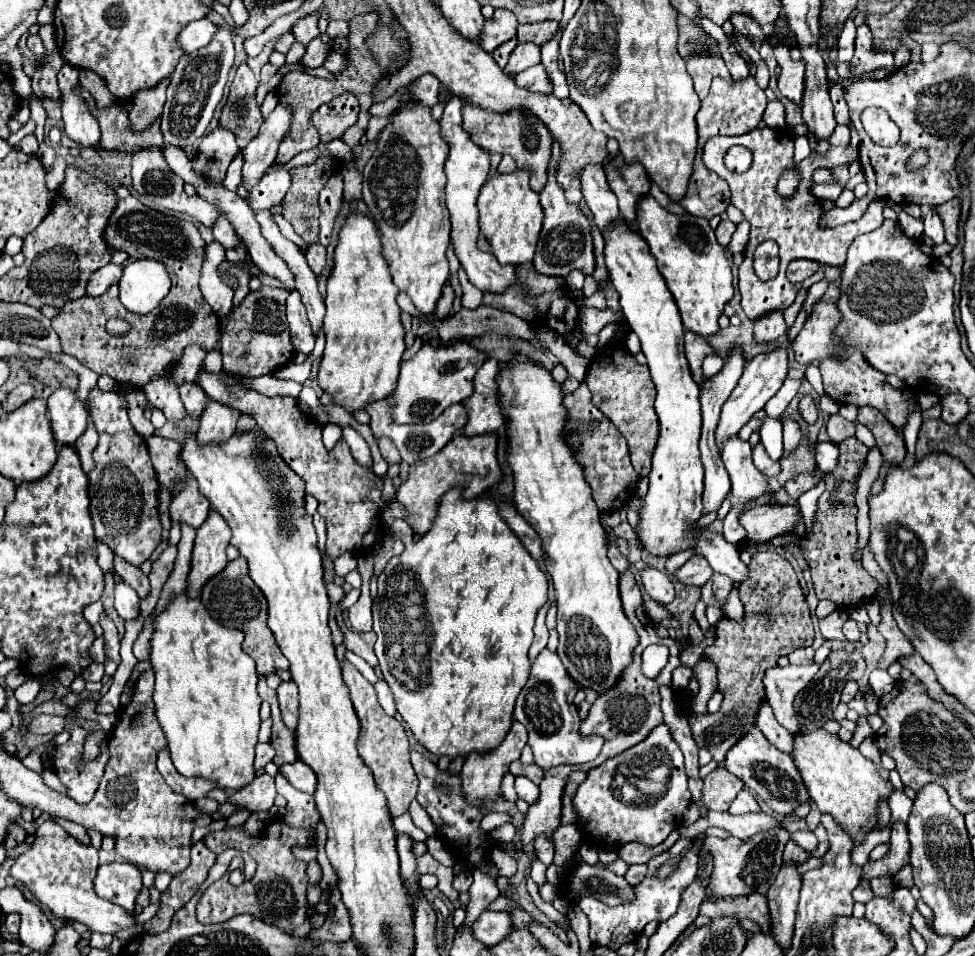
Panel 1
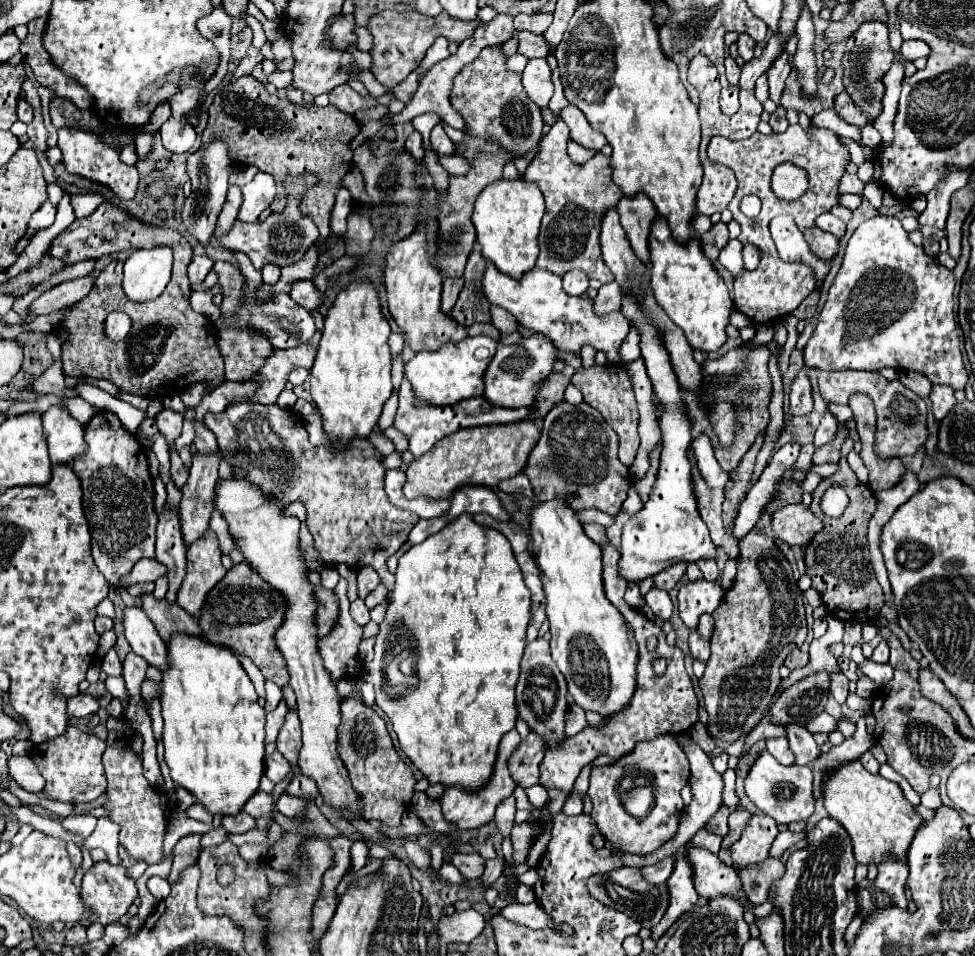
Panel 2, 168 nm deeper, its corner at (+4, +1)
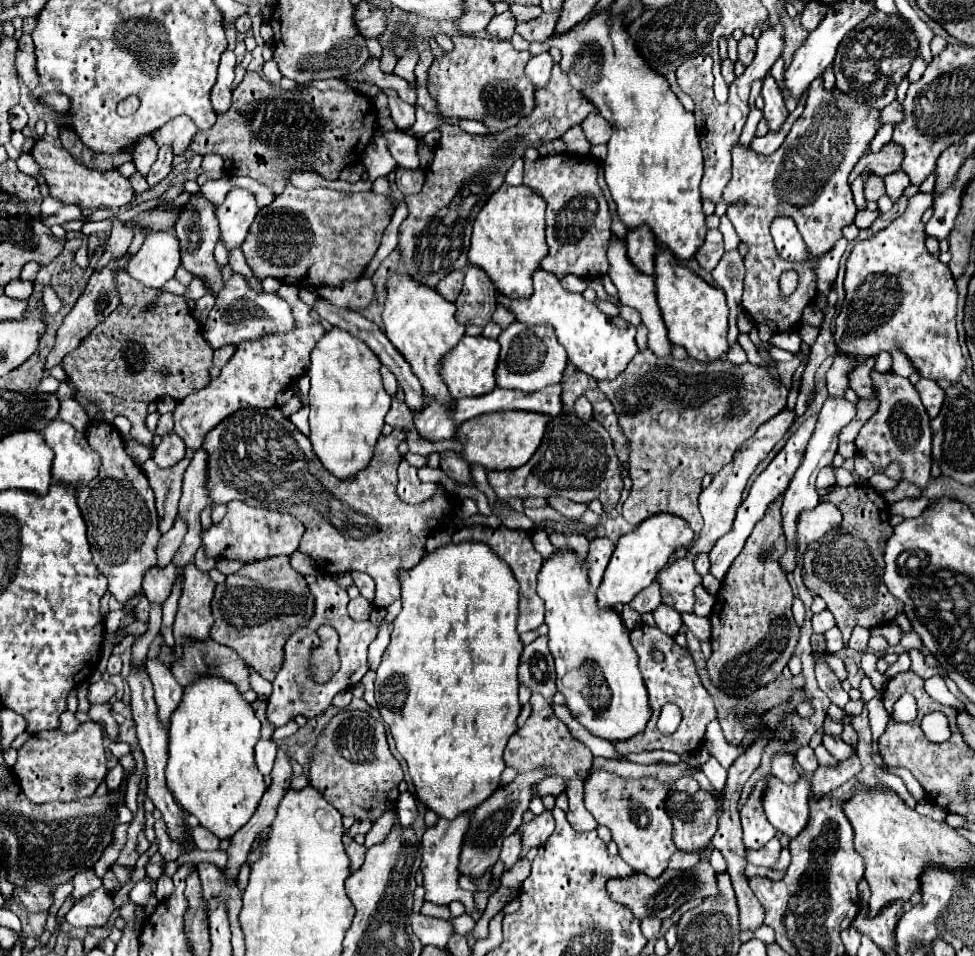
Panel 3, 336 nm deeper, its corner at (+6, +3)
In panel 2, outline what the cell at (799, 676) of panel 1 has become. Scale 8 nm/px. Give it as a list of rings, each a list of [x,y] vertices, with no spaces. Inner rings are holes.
[[[796,724],[786,726],[786,730],[788,730],[788,742],[790,742],[790,748],[796,756],[796,762],[800,766],[808,766],[810,762],[814,762],[820,754],[820,748],[814,742],[812,734],[806,728],[796,726]]]

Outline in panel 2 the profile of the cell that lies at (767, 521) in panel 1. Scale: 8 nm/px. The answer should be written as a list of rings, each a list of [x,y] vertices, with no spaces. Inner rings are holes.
[[[804,504],[784,506],[776,510],[772,518],[772,530],[776,538],[788,542],[790,546],[808,544],[822,528],[824,528],[824,522]]]

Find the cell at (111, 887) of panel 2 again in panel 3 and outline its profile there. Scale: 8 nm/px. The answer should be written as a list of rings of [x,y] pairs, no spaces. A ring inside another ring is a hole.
[[[98,888],[94,892],[86,894],[84,898],[80,898],[78,902],[74,902],[70,912],[66,914],[66,920],[76,928],[104,926],[112,912],[114,912],[112,894],[104,888]]]

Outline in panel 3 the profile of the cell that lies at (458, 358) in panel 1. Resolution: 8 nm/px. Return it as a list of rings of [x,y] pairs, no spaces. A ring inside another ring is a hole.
[[[468,334],[462,336],[460,344],[442,358],[440,370],[438,370],[444,384],[450,390],[450,396],[452,398],[466,398],[466,396],[480,396],[480,394],[486,394],[488,390],[494,390],[496,388],[494,368],[498,362],[498,352],[500,352],[500,346],[492,338],[468,336]]]

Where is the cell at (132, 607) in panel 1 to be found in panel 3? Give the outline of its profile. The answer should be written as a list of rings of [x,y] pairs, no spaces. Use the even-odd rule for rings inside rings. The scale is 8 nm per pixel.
[[[146,660],[144,670],[154,684],[160,722],[168,728],[168,714],[172,714],[172,710],[176,708],[176,702],[180,702],[182,686],[176,682],[170,668],[166,664],[162,664],[160,660]]]

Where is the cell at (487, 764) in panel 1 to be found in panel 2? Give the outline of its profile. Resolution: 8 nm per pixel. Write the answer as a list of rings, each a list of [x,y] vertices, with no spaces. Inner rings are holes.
[[[510,730],[508,734],[504,734],[502,742],[500,742],[500,752],[498,752],[498,760],[496,760],[496,766],[494,766],[494,776],[490,778],[490,782],[484,786],[484,790],[480,792],[464,792],[460,788],[446,788],[442,798],[440,798],[440,804],[442,804],[442,814],[446,816],[446,820],[450,820],[456,830],[472,830],[472,828],[480,828],[484,824],[488,824],[492,818],[494,818],[494,810],[498,806],[498,802],[506,796],[510,796],[518,784],[514,784],[514,780],[510,778],[508,774],[508,768],[506,768],[506,756],[510,756],[514,752],[514,748],[520,744],[520,734],[518,730]]]

